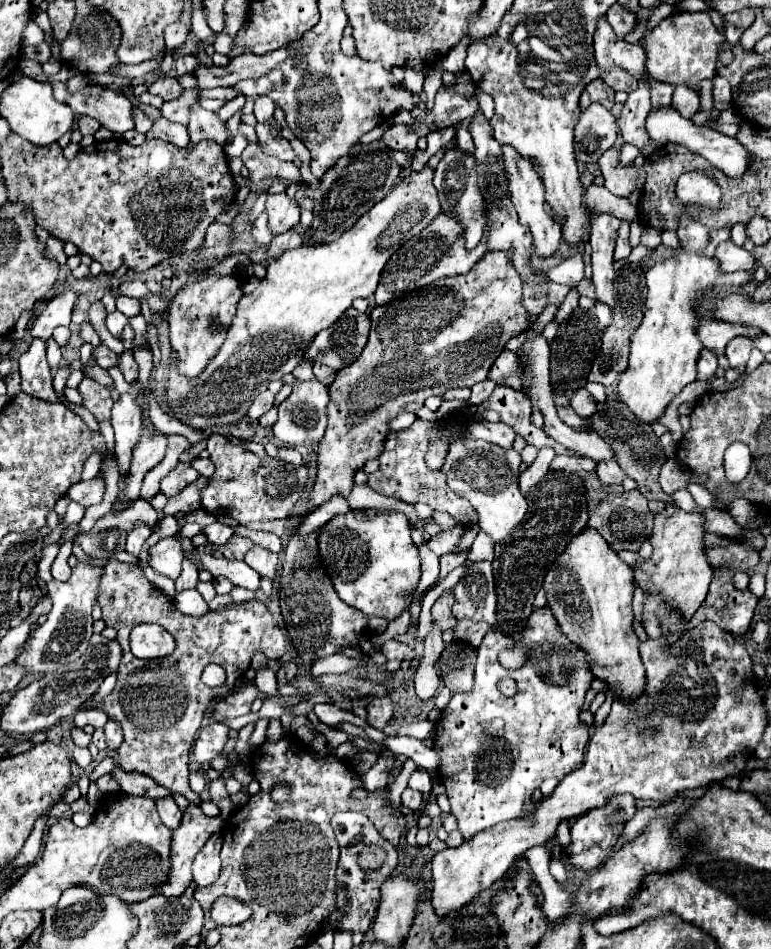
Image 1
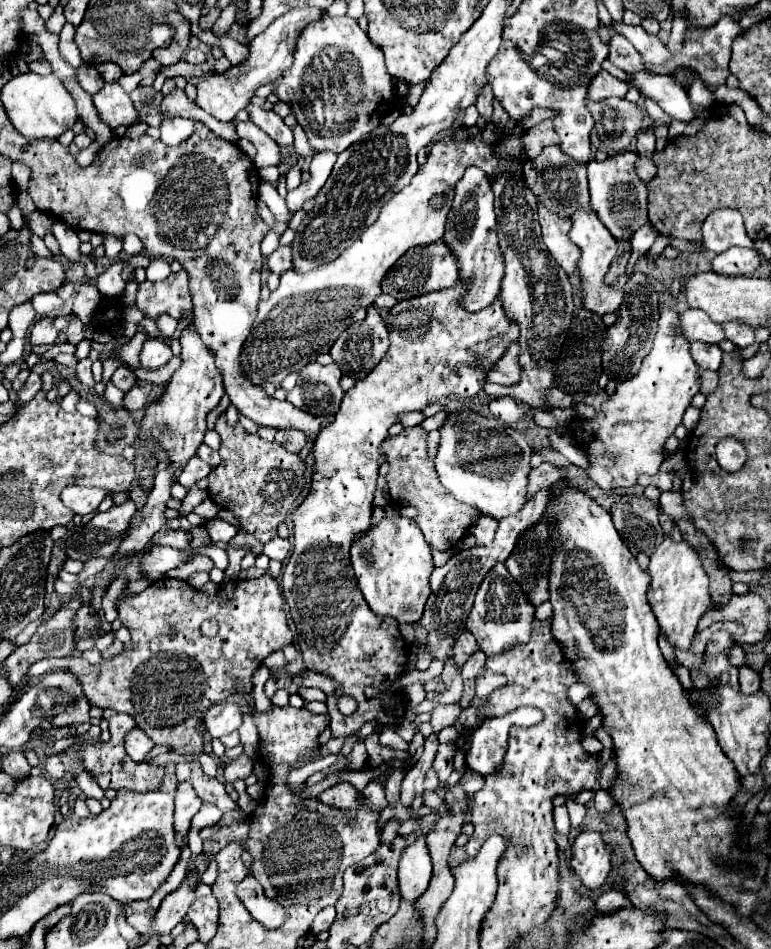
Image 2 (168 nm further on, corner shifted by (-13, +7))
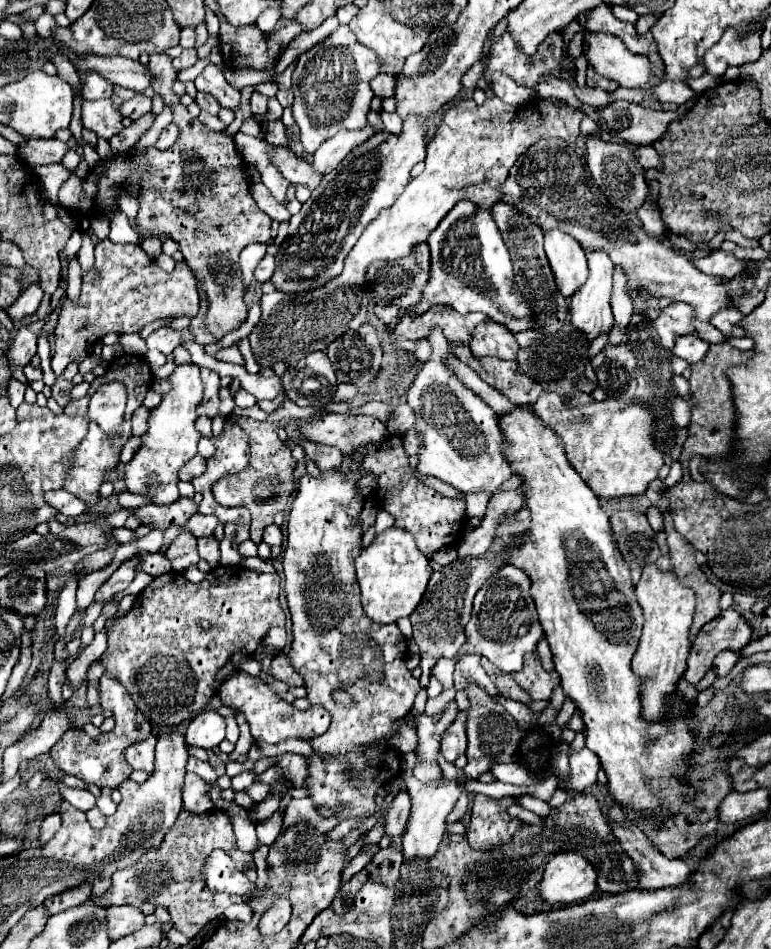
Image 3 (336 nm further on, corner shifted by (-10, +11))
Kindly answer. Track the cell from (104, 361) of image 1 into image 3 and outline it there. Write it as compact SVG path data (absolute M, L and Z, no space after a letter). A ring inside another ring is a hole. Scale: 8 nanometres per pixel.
M161 328L153 332L147 338L147 348L155 348L159 352L173 352L177 346L183 346L185 342L193 342L193 332L189 328L185 330L173 330L173 328Z

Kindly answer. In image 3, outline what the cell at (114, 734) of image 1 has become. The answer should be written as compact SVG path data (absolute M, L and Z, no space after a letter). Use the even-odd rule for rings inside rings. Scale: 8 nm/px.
M149 734L145 740L133 744L127 750L127 762L135 770L153 772L153 746L155 746L155 734Z

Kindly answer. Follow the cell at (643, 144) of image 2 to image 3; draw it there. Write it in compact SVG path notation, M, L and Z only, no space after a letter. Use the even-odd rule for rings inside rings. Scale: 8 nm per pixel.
M638 146L634 152L634 157L641 162L641 166L645 166L645 170L649 170L649 168L659 170L661 158L653 146Z

